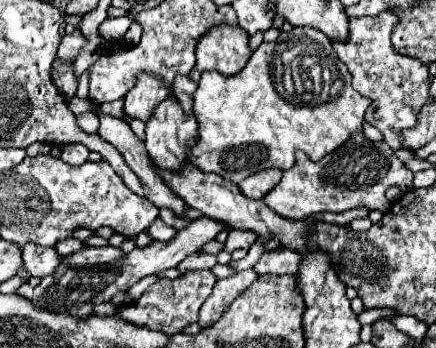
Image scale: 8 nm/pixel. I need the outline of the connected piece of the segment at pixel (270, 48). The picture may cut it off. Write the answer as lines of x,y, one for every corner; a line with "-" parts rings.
297,27
279,41
263,41
237,75
225,77
217,71
201,73
199,87
193,93
193,115
197,117
199,129
189,161
201,171
221,175
233,183
267,167
291,169
295,165
295,151
305,151
311,161
319,161
343,145
355,129
361,129
367,107
369,101
351,87
351,75
333,51
331,39
311,27

